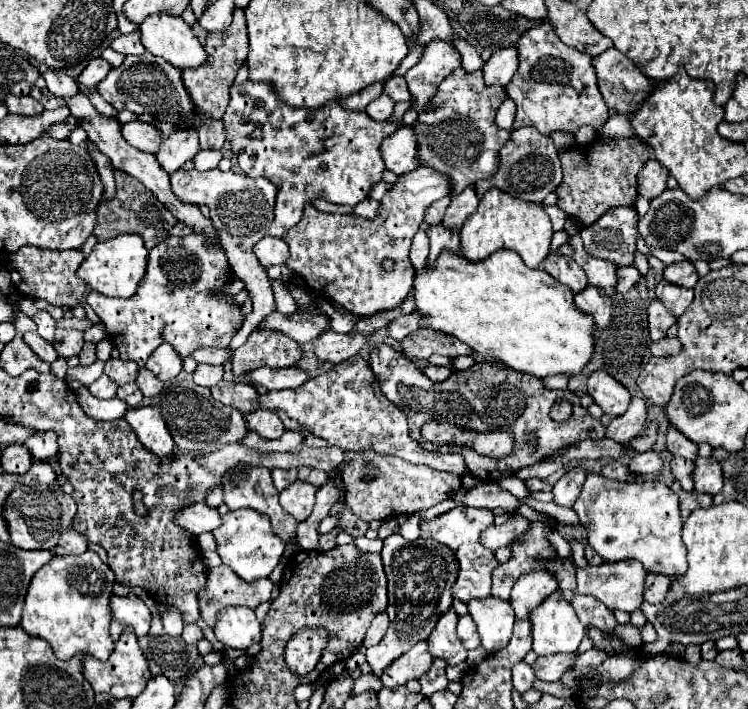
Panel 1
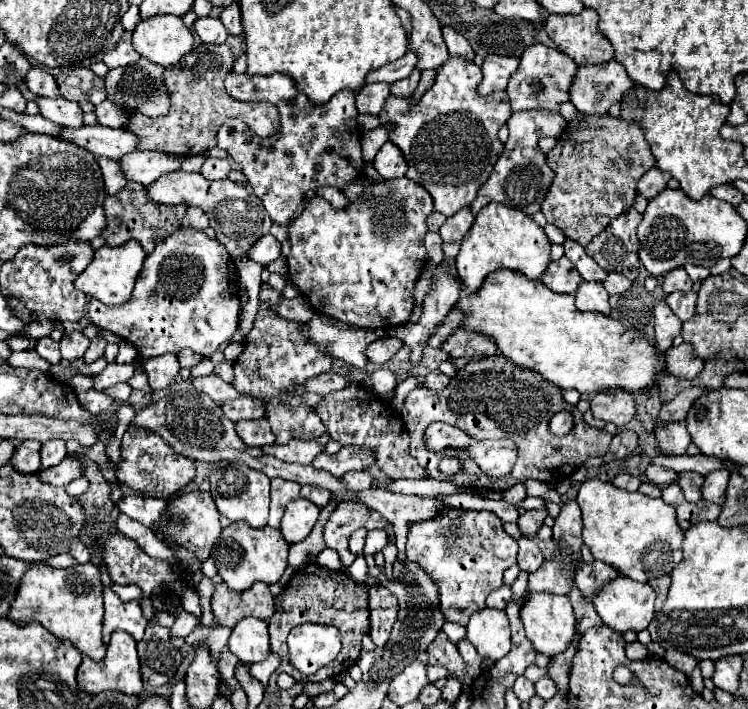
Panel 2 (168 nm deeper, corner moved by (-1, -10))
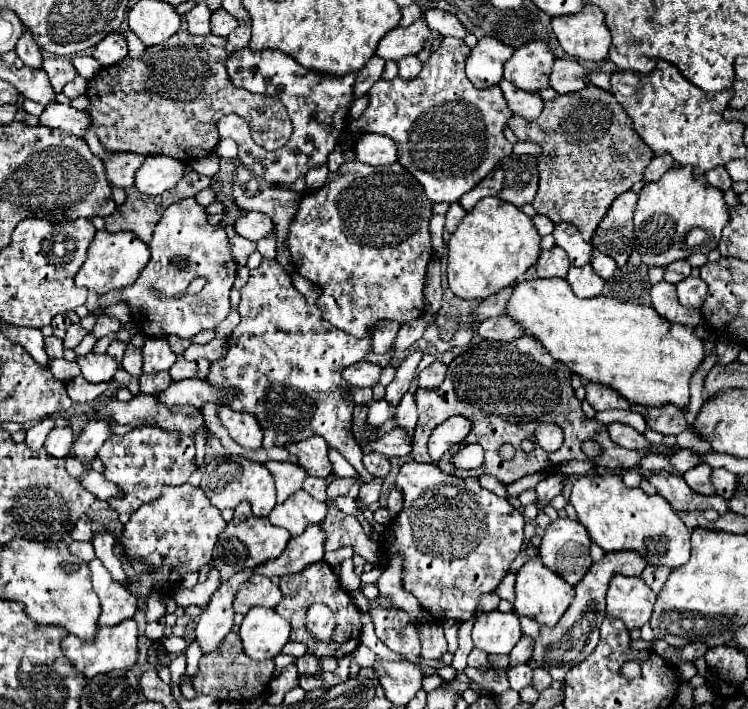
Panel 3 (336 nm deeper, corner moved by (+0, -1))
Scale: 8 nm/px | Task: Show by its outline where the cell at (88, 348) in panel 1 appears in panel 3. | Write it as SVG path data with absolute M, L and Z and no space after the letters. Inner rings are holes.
M102 314L98 320L96 320L96 326L92 330L92 334L96 338L102 338L110 332L118 332L120 330L120 320L116 316L108 316L108 314Z

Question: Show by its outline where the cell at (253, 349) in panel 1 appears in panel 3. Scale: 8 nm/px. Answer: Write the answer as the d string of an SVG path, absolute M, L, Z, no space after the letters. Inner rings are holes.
M262 258L262 264L250 270L250 278L240 290L238 312L240 324L226 340L228 354L210 364L206 382L216 388L238 388L238 396L234 394L234 398L228 398L228 406L232 410L244 410L260 422L264 430L264 448L288 446L318 434L326 438L326 442L336 448L358 472L362 472L362 478L366 478L368 472L360 464L360 448L350 432L354 402L350 384L342 378L342 370L364 360L372 352L372 340L360 340L332 326L316 304L306 304L306 298L292 286L292 278L286 268L270 258Z

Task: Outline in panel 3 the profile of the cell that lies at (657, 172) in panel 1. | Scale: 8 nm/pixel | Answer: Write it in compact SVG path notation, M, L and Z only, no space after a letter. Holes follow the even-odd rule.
M662 154L662 156L654 156L652 162L648 164L646 172L644 172L644 182L654 182L654 180L660 180L662 174L666 170L670 170L674 166L674 160L670 154Z

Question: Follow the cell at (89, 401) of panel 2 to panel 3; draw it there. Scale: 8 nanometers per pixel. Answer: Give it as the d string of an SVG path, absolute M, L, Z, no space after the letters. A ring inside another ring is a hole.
M78 376L74 380L70 380L66 384L66 390L68 390L68 396L76 402L76 404L90 404L94 402L100 394L104 394L108 388L108 384L92 384L92 382L86 382L86 378Z

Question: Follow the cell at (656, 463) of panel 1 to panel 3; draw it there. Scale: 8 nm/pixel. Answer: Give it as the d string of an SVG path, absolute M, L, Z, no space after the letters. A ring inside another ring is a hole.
M684 448L684 450L678 450L678 452L670 458L670 462L672 462L672 464L674 464L682 474L684 474L686 470L690 470L690 468L702 464L702 454L696 452L696 450Z

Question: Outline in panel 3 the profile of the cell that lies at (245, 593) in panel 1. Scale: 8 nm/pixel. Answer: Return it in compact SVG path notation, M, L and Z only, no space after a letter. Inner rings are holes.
M256 574L250 578L250 582L246 582L246 586L242 586L242 590L238 590L234 610L238 614L246 614L254 606L276 608L280 600L282 600L280 588L270 578Z

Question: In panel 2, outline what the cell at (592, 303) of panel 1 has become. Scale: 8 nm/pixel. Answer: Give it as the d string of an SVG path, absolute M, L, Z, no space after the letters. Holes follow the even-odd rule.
M583 281L579 291L575 293L575 305L579 311L597 311L603 315L611 313L609 295L601 283Z

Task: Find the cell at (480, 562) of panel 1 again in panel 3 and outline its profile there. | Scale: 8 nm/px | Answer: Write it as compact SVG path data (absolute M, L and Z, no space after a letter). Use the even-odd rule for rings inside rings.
M412 460L412 462L402 464L402 468L400 468L400 472L398 472L398 476L396 476L396 488L402 492L404 504L402 504L402 510L398 512L398 516L392 518L390 524L388 524L388 530L390 530L392 534L390 534L388 542L382 545L385 555L388 559L394 558L394 556L400 556L400 558L402 558L402 586L404 586L404 590L410 592L410 594L414 594L414 596L418 598L420 606L422 606L424 610L428 610L428 612L434 616L436 622L446 622L446 620L466 622L468 618L472 618L472 616L476 614L476 606L478 606L480 596L486 594L486 592L494 592L494 590L496 590L496 586L502 582L506 570L510 568L510 562L520 554L520 548L522 548L522 544L524 544L524 516L522 516L522 512L520 512L518 508L514 508L506 498L500 498L500 496L492 494L490 490L482 488L482 486L478 484L478 478L458 478L458 476L446 474L446 472L442 472L442 470L438 468L436 462L420 464L420 462L414 462L414 460ZM442 500L446 500L446 502L448 502L448 500L458 500L458 504L448 504L448 506L456 506L456 512L444 512L444 514L442 514L442 510L440 510L440 502L442 502Z

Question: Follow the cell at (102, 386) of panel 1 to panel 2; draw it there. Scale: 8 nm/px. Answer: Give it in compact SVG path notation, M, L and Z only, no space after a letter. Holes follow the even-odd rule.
M117 383L117 385L109 387L109 389L105 389L103 393L105 393L105 395L109 395L109 397L113 397L115 401L125 403L125 401L127 401L127 397L129 397L129 393L131 393L131 387L129 387L129 383Z

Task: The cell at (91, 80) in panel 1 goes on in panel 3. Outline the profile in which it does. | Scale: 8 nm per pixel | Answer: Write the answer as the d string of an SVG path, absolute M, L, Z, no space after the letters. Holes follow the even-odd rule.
M52 56L52 58L46 58L42 68L46 70L48 78L50 78L50 84L54 88L54 92L62 92L64 84L74 80L76 78L76 70L74 66L70 66L68 60L62 60L60 56Z

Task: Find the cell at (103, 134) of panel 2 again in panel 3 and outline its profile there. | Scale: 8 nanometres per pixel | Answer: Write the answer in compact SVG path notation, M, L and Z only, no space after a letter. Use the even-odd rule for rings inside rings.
M52 102L40 114L40 124L48 128L60 128L60 130L66 130L68 134L82 138L82 130L90 126L90 120L86 118L86 112L74 110L70 104Z

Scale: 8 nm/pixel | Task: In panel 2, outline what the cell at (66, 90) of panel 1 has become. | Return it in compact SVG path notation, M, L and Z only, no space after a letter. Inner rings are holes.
M33 67L25 81L27 81L27 87L29 87L31 93L37 93L41 97L51 97L51 99L61 97L61 91L59 91L59 85L57 85L55 77L49 75L41 67Z

